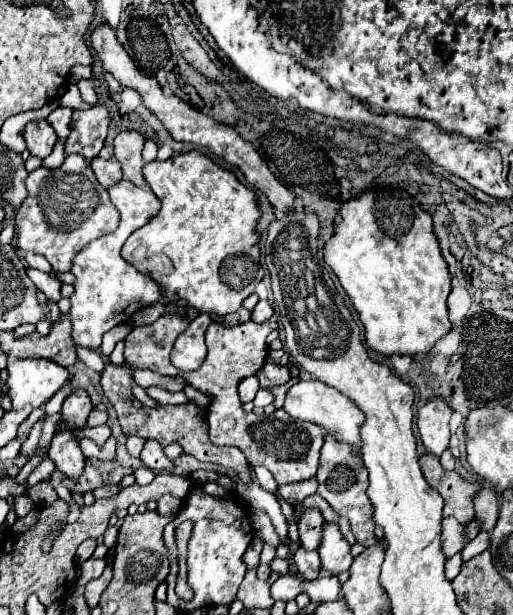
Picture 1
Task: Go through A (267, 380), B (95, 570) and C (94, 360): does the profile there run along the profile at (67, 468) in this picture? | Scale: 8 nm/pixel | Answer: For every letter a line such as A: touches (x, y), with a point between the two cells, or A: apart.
A: apart
B: apart
C: apart

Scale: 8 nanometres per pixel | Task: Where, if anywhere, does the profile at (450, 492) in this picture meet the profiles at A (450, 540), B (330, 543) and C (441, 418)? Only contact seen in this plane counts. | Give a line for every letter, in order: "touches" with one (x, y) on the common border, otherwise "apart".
A: touches (456, 519)
B: apart
C: touches (433, 454)

